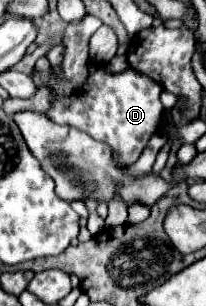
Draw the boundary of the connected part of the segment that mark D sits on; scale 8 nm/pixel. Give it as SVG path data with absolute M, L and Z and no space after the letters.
M85 16L81 22L67 24L63 34L65 54L59 64L59 72L51 66L49 80L43 80L37 68L33 70L33 82L37 88L47 88L53 96L51 108L45 112L49 120L61 126L75 126L87 132L91 138L105 142L119 166L127 168L141 156L149 138L159 132L163 118L163 104L159 100L161 86L133 68L125 68L119 74L111 74L105 64L97 64L89 58L89 38L103 22L95 16Z

